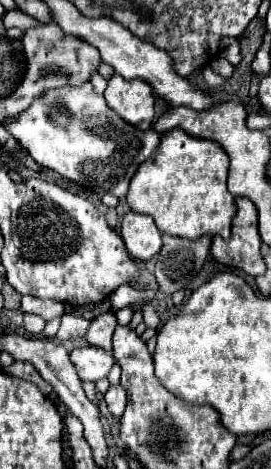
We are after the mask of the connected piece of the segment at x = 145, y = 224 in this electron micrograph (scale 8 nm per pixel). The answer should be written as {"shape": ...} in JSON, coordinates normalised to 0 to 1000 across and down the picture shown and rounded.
{"shape":[[[476,450],[446,480],[446,501],[483,548],[550,557],[594,535],[594,497],[557,458]]]}

